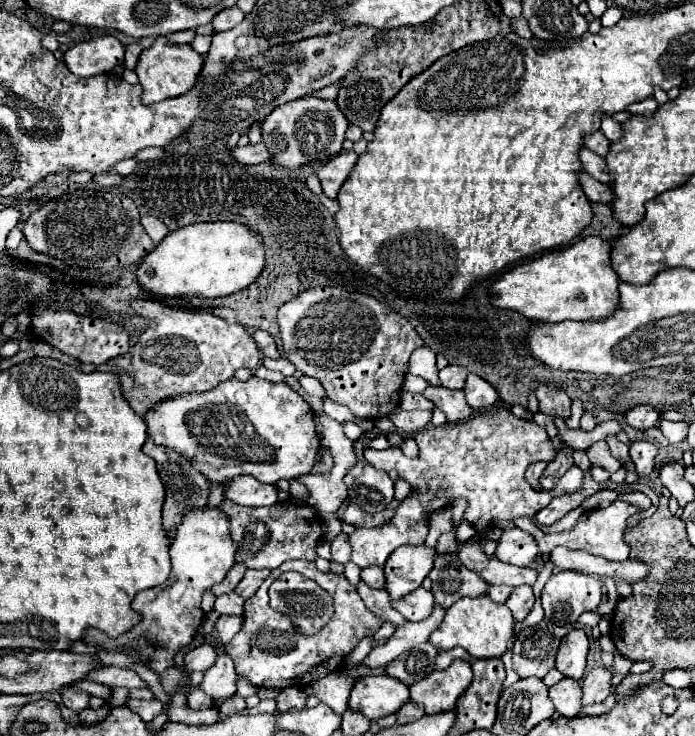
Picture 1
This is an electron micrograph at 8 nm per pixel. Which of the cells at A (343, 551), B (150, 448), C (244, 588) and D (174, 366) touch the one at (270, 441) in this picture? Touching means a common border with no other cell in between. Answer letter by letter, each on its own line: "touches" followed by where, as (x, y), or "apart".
A: apart
B: touches (182, 456)
C: apart
D: touches (188, 393)

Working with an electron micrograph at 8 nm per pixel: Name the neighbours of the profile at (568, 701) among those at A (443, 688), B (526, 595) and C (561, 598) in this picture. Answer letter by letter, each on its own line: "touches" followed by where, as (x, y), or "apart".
A: apart
B: apart
C: apart

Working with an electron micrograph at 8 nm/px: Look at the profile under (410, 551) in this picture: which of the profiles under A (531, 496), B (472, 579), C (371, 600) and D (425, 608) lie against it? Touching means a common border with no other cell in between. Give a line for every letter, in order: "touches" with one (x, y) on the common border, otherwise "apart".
A: touches (398, 547)
B: touches (433, 564)
C: touches (388, 593)
D: touches (406, 594)

